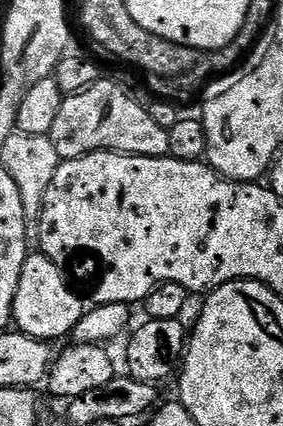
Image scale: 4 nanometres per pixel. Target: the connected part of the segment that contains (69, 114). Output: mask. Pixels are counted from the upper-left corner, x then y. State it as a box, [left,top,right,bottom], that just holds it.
[51,78,168,161]

